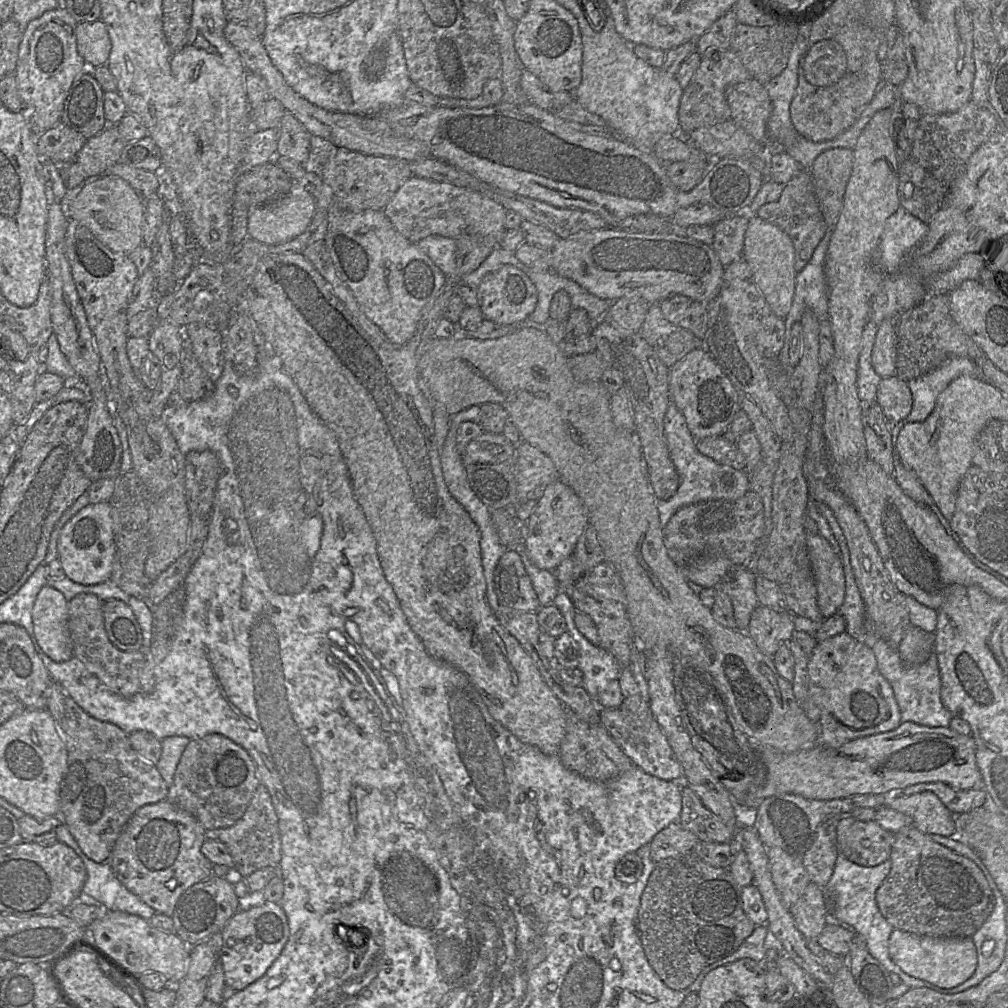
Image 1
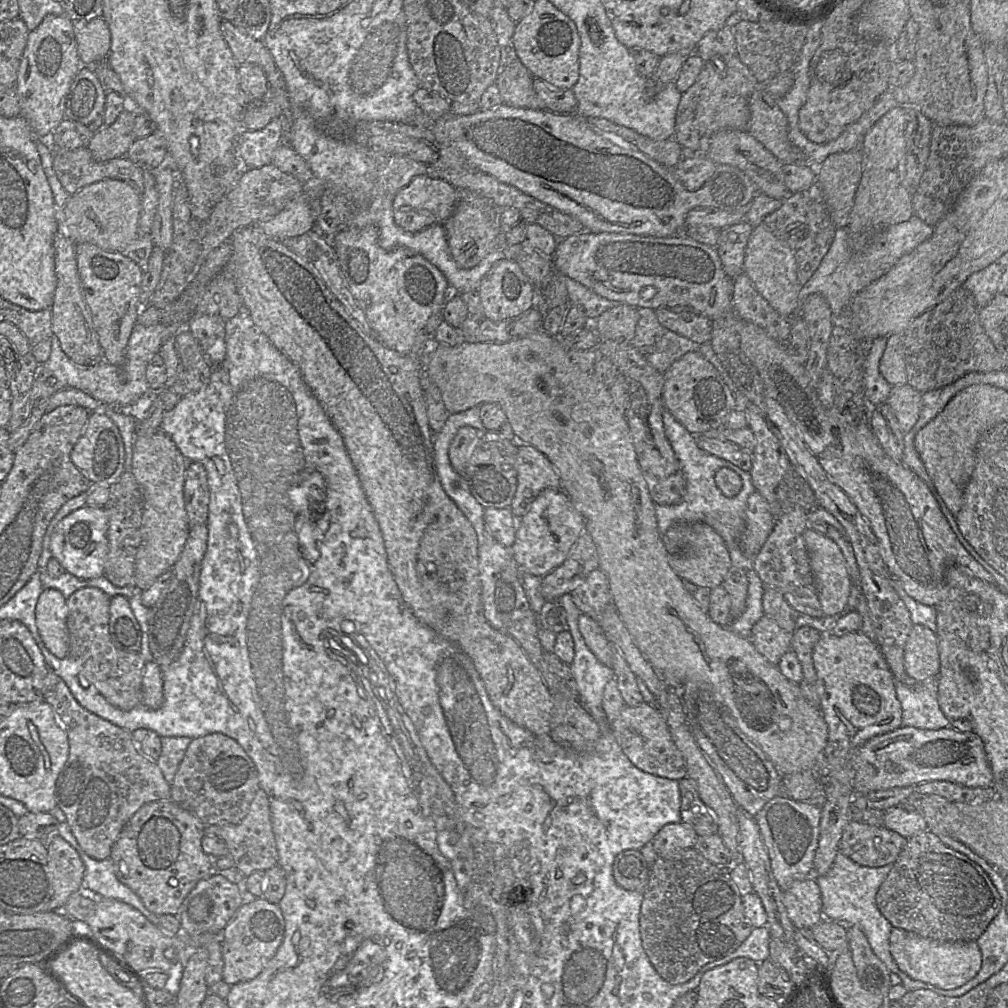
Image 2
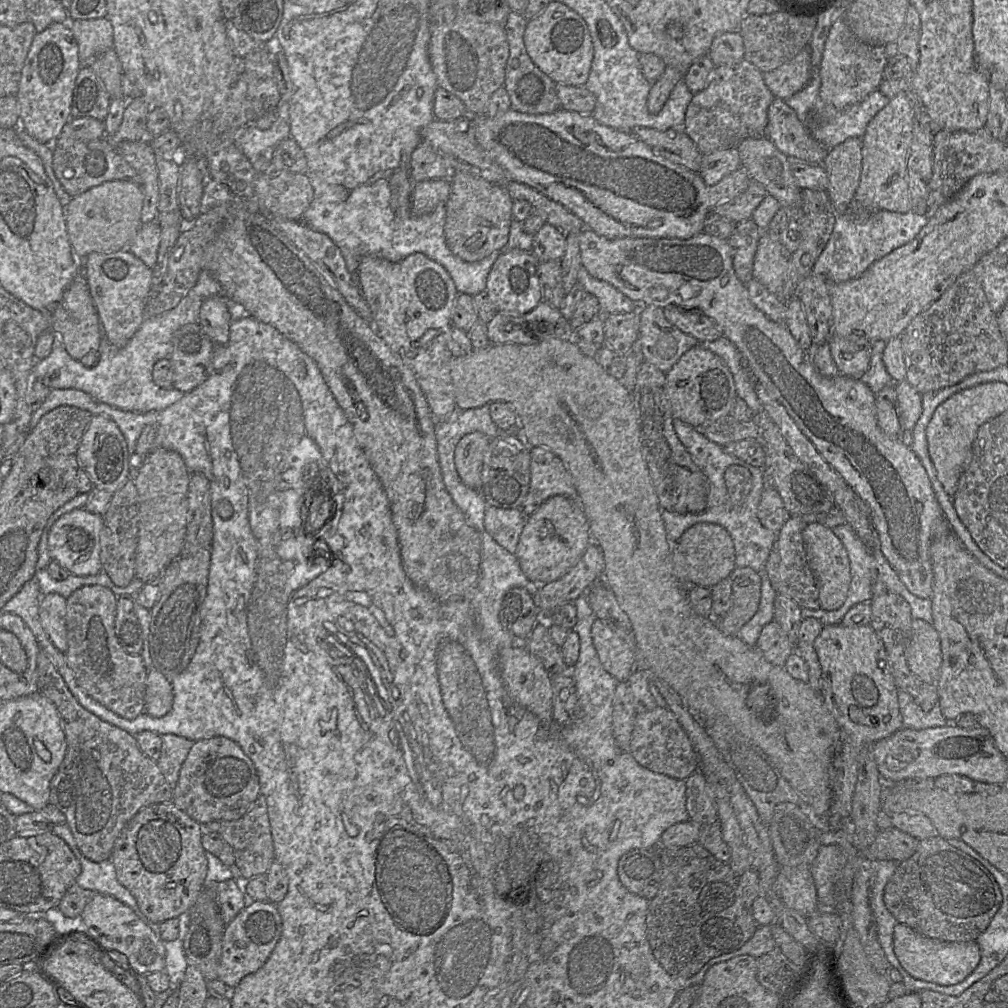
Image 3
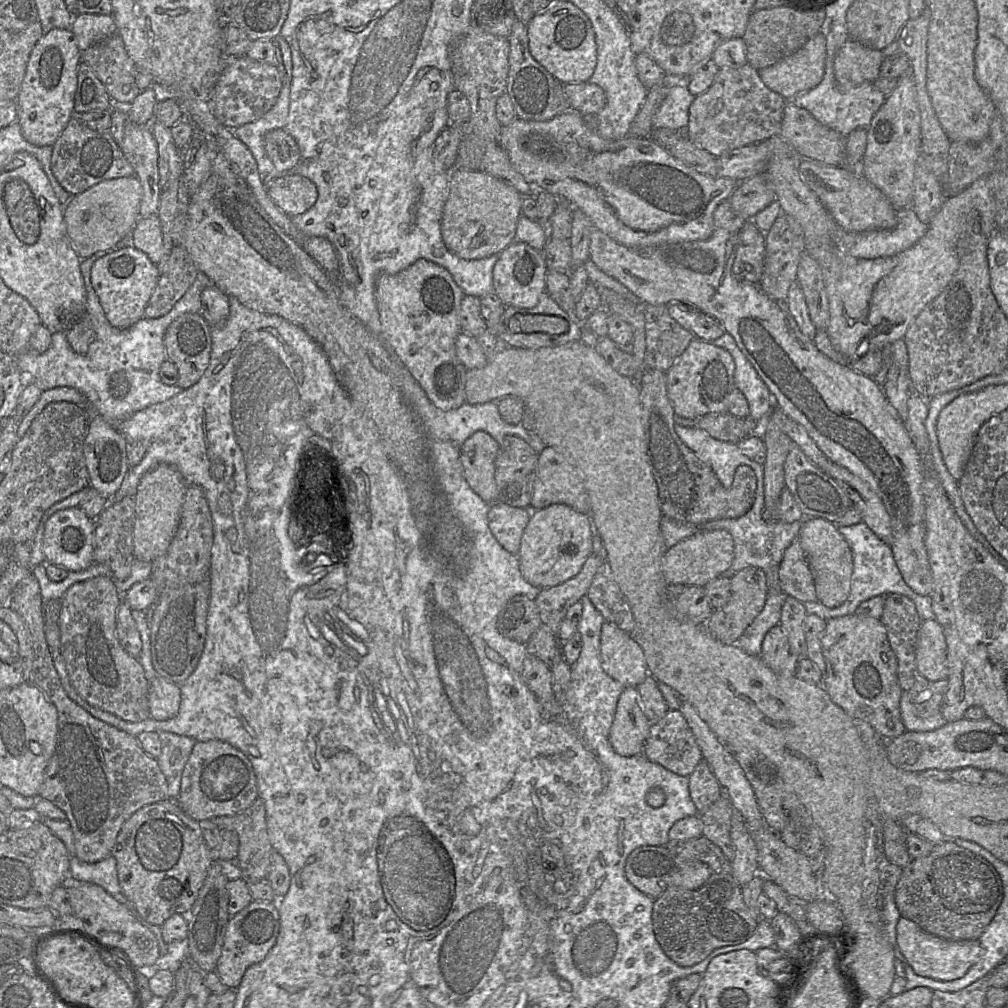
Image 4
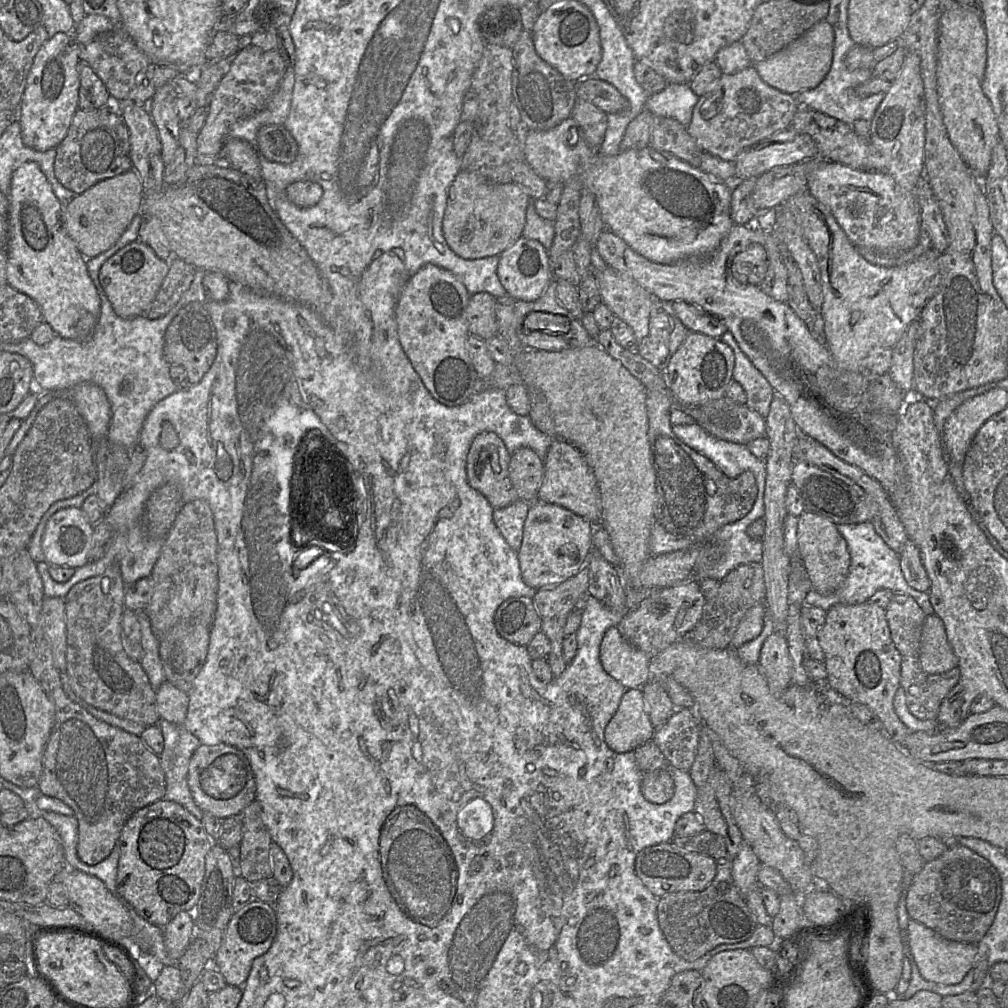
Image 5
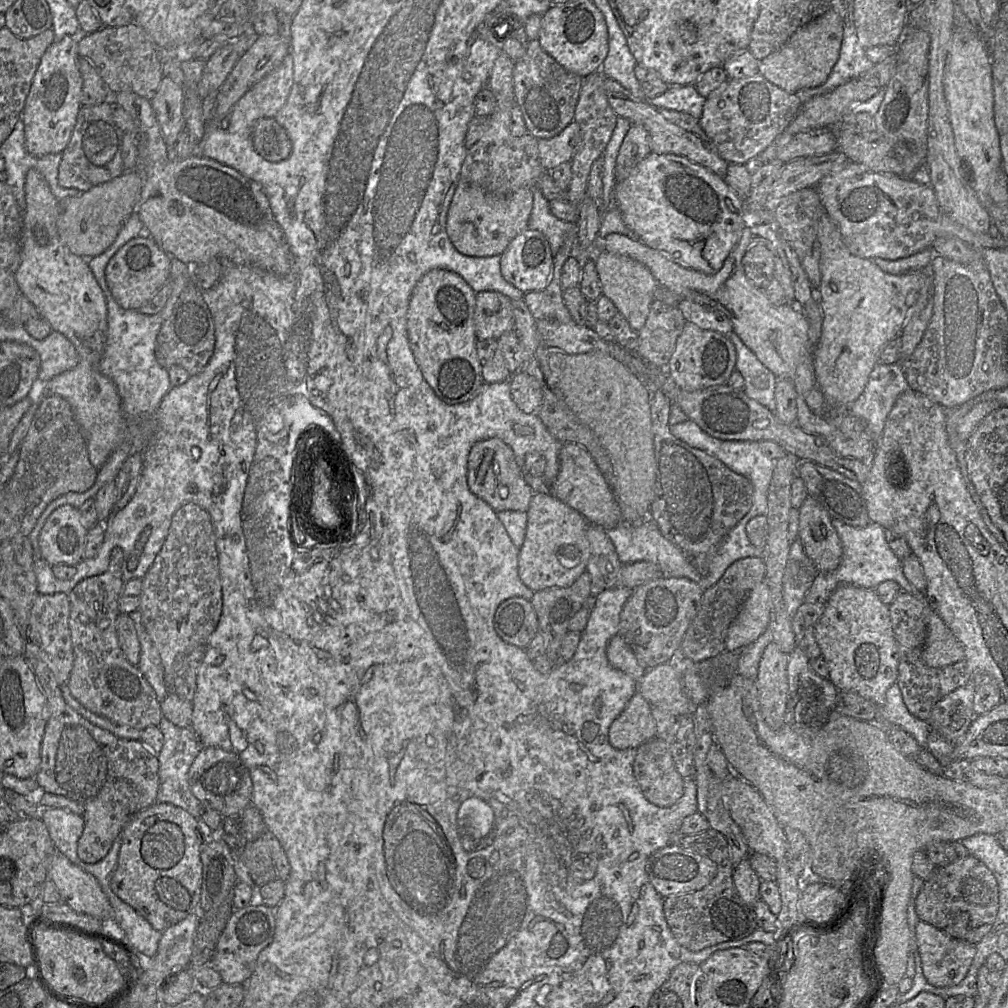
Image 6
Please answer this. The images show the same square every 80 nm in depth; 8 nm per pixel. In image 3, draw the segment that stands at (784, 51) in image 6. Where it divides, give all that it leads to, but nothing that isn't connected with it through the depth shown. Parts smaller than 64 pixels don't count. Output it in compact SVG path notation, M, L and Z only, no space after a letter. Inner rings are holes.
M808 43L793 59L763 73L763 78L773 96L785 100L802 90L810 81L811 75L811 53Z

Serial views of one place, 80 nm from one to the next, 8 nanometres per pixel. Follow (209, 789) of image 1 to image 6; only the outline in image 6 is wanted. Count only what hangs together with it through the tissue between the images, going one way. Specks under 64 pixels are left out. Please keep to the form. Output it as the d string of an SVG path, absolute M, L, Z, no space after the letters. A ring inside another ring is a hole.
M204 746L194 759L188 772L192 794L200 801L215 809L222 817L240 816L251 805L252 780L248 769L234 752L214 746Z

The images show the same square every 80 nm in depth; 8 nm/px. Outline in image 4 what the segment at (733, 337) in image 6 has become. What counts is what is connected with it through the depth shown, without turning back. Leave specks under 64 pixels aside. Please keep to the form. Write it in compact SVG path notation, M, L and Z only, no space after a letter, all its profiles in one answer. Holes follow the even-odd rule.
M729 333L712 341L718 347L727 350L735 363L734 384L746 397L750 417L757 421L765 420L773 407L775 400L768 386L760 378L750 361L737 346L734 338Z

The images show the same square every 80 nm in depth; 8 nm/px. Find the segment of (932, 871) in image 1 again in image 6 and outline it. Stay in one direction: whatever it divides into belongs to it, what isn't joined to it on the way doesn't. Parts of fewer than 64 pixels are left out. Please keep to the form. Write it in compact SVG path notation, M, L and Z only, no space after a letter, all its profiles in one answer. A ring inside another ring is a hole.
M971 854L958 857L952 863L936 867L931 877L924 881L915 900L920 921L933 925L951 937L977 944L992 928L999 908L999 891L995 876L989 868Z

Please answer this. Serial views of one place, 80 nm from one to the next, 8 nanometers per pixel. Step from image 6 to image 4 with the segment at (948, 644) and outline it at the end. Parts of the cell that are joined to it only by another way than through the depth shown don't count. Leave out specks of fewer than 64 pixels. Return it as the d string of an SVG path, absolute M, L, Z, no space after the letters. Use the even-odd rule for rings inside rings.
M936 619L922 621L916 640L916 667L931 682L948 676L947 644Z

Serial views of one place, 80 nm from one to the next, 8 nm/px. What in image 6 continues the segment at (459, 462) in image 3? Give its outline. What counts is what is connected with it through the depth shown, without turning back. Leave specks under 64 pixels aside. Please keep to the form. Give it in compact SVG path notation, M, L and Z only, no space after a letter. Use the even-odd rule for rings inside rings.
M497 437L478 441L472 446L468 456L467 482L469 489L496 513L505 510L527 512L534 495L512 449Z

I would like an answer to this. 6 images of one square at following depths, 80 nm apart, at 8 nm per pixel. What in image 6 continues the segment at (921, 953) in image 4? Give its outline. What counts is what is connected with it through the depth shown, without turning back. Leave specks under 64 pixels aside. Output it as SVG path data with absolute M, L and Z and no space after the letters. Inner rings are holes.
M923 921L915 927L915 939L921 959L923 975L936 987L955 986L967 975L976 954L976 945L955 939L944 931Z

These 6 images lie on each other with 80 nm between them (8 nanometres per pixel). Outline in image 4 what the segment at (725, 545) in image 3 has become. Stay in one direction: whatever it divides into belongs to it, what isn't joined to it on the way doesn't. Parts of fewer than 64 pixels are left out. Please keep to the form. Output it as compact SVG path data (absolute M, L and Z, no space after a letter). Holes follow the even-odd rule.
M700 530L665 552L662 572L668 585L679 584L704 587L729 569L733 557L734 542L728 531Z

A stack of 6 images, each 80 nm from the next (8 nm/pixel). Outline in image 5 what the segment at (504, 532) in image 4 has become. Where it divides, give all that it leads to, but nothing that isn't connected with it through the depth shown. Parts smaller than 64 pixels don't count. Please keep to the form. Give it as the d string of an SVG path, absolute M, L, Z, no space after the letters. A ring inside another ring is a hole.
M518 500L509 506L493 511L495 525L508 545L516 552L522 544L523 529L529 509L530 503Z

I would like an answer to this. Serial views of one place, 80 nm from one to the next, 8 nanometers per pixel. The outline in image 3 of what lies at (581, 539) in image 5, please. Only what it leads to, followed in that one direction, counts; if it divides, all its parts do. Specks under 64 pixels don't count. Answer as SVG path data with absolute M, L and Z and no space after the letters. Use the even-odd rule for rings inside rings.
M557 495L527 516L514 555L526 577L537 585L543 585L569 572L592 541L588 518L578 501Z

